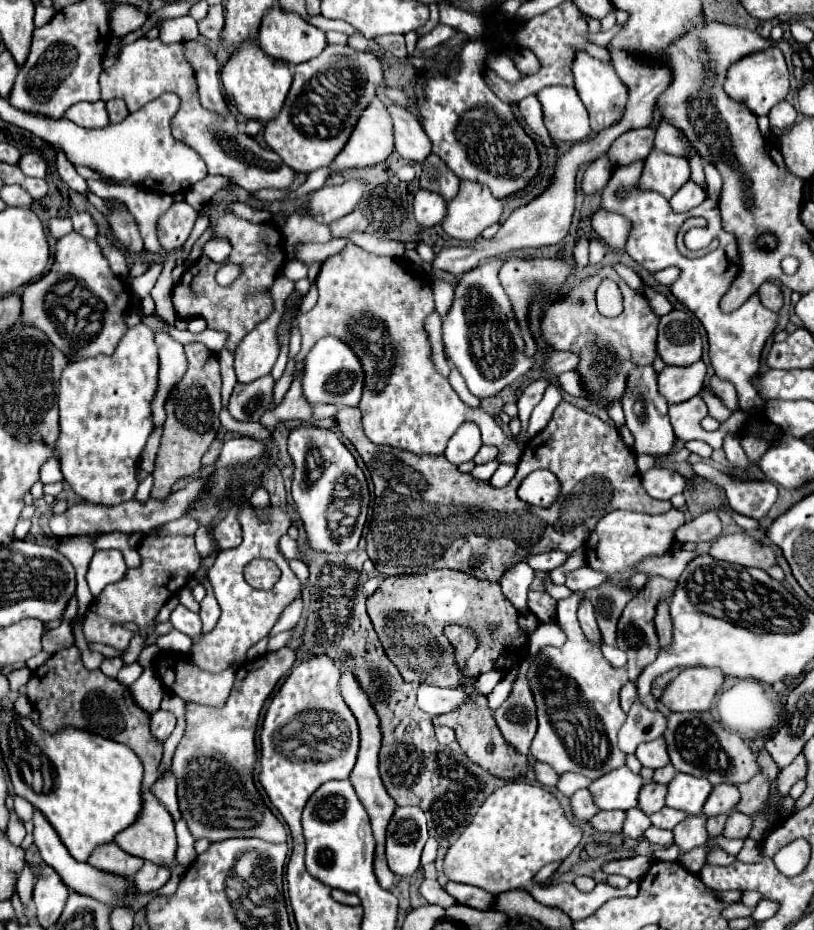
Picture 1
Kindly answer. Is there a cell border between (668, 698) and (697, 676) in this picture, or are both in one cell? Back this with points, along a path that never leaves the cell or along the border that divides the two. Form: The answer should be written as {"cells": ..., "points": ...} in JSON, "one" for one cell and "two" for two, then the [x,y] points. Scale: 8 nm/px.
{"cells":"one","points":[[701,678]]}

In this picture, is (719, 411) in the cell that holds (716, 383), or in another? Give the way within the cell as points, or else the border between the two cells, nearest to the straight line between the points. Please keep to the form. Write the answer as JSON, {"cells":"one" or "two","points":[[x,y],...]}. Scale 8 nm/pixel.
{"cells":"two","points":[[708,389],[723,402],[723,405],[732,414]]}

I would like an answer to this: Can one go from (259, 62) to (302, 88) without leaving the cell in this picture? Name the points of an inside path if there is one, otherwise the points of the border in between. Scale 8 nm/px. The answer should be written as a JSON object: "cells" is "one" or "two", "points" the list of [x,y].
{"cells":"two","points":[[264,124],[279,116],[292,85],[294,66]]}

